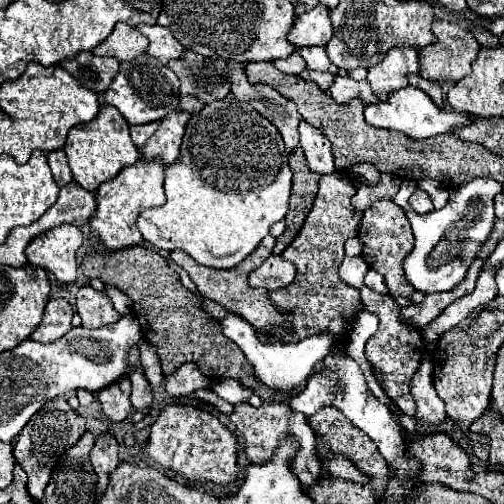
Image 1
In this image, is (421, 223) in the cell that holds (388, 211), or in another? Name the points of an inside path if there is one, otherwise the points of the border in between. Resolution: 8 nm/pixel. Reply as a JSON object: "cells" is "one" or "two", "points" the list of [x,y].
{"cells":"two","points":[[392,200],[407,213],[407,218],[415,235],[415,247],[403,262],[405,275]]}

